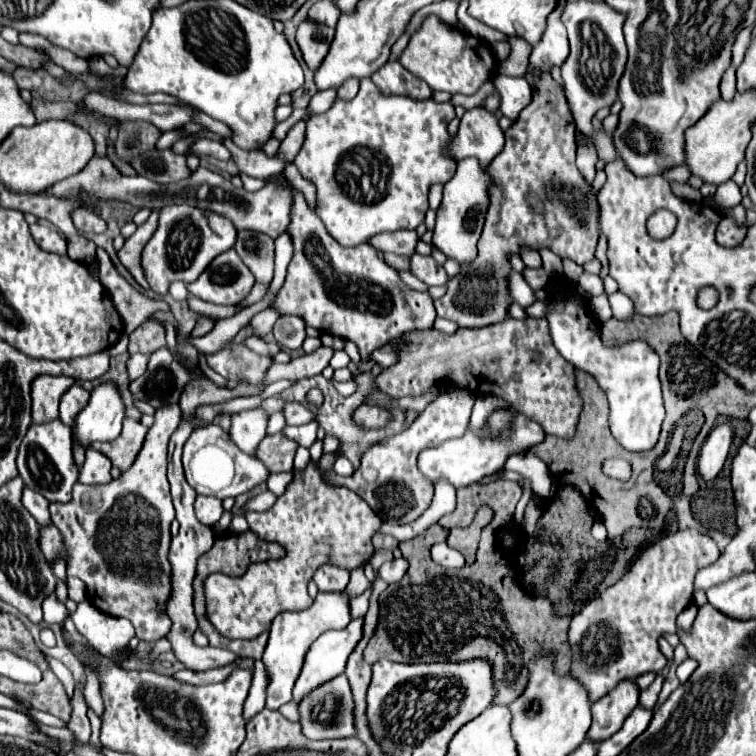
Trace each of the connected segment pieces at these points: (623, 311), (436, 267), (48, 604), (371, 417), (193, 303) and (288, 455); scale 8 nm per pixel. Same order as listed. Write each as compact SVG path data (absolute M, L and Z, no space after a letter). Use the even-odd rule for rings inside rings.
M622 292L610 294L608 296L608 302L610 302L610 306L612 306L614 316L620 318L620 320L626 320L626 318L630 318L630 316L634 314L634 306L630 306L630 300L628 300L626 294L622 294Z
M414 254L412 260L410 260L410 272L416 278L420 278L422 282L426 282L428 286L442 286L442 284L448 282L444 268L440 264L436 264L432 256Z
M52 592L50 596L46 596L42 604L43 620L47 625L54 623L62 624L62 622L71 616L71 613L66 610L66 606L60 602L58 604L58 598L56 598L56 592Z
M362 406L358 408L356 412L358 416L358 422L364 426L364 428L380 428L388 422L388 412L386 410L380 410L380 408L372 408L372 406Z
M188 296L188 306L190 306L190 310L194 310L198 314L212 316L212 318L230 318L232 314L238 312L236 306L230 306L230 308L226 308L226 306L214 306L214 304L202 302L202 300L194 298L194 296Z
M282 432L266 436L256 448L256 458L270 466L272 472L292 472L292 460L296 454L296 442Z

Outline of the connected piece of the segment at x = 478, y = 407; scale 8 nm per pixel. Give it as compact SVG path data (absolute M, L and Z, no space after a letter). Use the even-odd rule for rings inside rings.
M480 394L472 408L472 416L470 416L466 434L462 438L442 442L440 446L428 448L426 452L422 452L422 456L418 456L418 468L422 468L422 474L428 476L432 482L436 482L438 478L446 478L454 484L454 488L462 488L462 486L478 482L480 478L484 478L488 474L502 470L510 456L528 452L534 444L540 444L544 440L544 436L546 436L546 432L542 430L540 424L536 424L528 416L516 412L504 398L494 396L494 394ZM496 410L506 410L514 416L512 424L506 430L502 430L500 434L488 432L488 418Z

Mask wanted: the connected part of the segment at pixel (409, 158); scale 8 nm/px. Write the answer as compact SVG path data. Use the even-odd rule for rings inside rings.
M370 78L360 82L356 98L336 98L328 112L312 116L306 124L304 146L294 164L302 176L312 180L318 188L316 214L330 236L334 236L342 246L358 246L380 232L416 230L424 222L428 210L428 188L436 182L448 182L456 172L454 160L442 154L450 142L446 126L454 116L454 106L448 102L438 104L434 100L386 96Z

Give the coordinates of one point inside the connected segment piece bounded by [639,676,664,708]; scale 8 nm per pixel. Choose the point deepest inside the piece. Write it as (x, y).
(648, 698)

